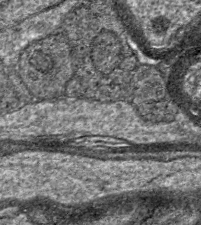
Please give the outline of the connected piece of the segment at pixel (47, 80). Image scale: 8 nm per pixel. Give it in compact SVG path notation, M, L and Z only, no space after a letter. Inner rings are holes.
M58 32L29 44L19 57L17 74L34 100L57 99L64 96L66 84L75 75L74 59L66 37Z

